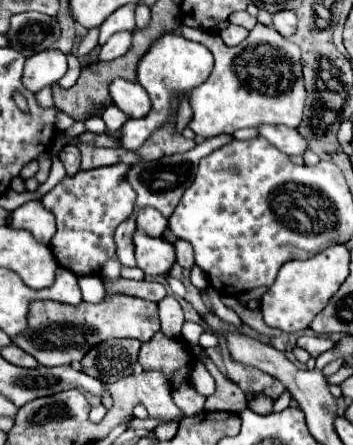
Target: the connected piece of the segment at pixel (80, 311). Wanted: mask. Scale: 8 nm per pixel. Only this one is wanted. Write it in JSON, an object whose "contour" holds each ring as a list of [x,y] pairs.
{"contour":[[[106,296],[100,304],[80,302],[78,306],[60,304],[52,300],[30,302],[28,330],[16,338],[16,346],[26,350],[42,366],[62,366],[80,360],[92,346],[108,338],[138,338],[146,342],[156,330],[160,330],[158,304],[134,296]]]}

